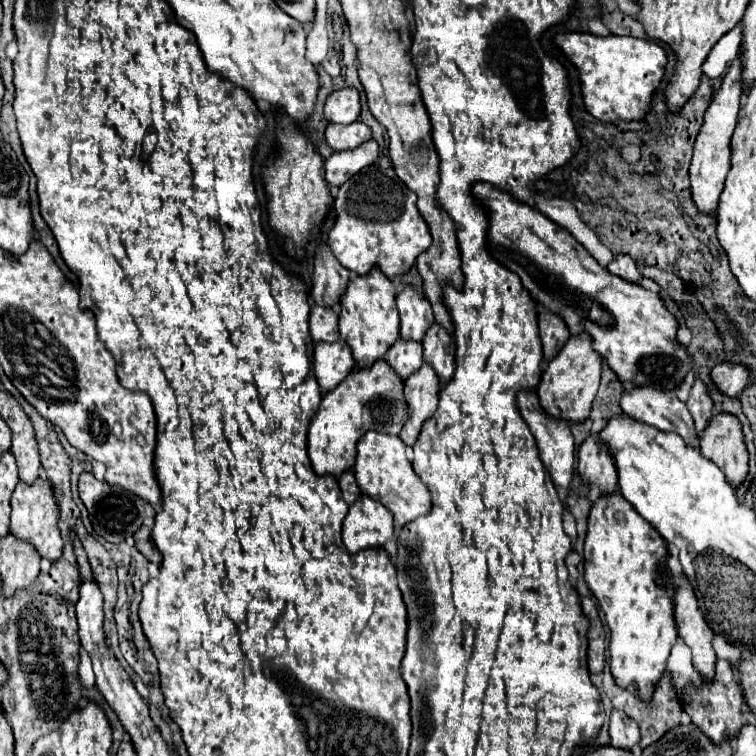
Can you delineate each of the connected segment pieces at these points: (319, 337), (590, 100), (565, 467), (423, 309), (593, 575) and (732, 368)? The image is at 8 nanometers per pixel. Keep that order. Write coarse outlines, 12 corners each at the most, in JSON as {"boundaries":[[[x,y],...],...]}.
{"boundaries":[[[311,308],[313,342],[337,342],[337,314],[331,308]],[[557,34],[583,104],[643,120],[667,64],[633,36]],[[535,392],[517,408],[553,482],[569,488],[575,454],[567,422],[549,420]],[[411,286],[397,296],[401,340],[423,342],[435,324],[425,296]],[[615,492],[583,578],[615,684],[651,700],[677,640],[663,536]],[[731,362],[713,366],[711,378],[725,396],[747,386],[747,368]]]}

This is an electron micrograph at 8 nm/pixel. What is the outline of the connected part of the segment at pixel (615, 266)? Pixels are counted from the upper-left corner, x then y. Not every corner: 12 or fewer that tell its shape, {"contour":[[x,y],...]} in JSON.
{"contour":[[617,254],[607,270],[641,284],[641,274],[629,254]]}

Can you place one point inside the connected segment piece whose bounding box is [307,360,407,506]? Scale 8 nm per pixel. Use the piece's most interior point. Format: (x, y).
(370, 399)

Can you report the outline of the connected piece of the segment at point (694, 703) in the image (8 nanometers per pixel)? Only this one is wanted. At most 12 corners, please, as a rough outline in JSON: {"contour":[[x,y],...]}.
{"contour":[[717,660],[713,682],[691,686],[687,714],[713,742],[747,724],[733,668]]}

